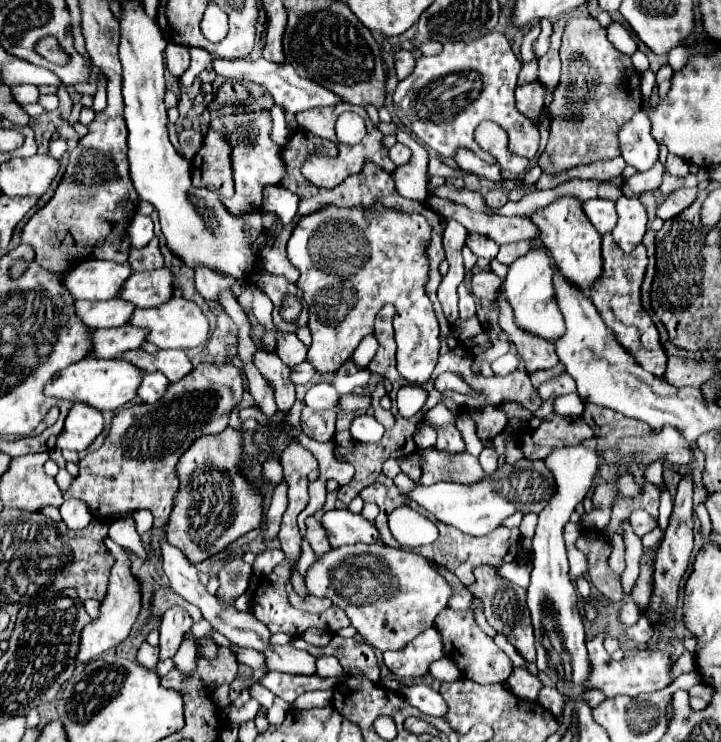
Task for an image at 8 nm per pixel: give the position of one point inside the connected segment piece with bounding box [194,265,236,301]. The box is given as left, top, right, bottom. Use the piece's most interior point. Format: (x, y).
(208, 284)

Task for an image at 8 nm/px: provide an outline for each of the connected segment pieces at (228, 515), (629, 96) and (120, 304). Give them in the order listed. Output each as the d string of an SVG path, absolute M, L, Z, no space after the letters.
M228 427L220 435L204 435L204 439L196 439L192 447L180 457L180 495L176 497L176 507L170 515L166 537L168 543L178 547L192 565L198 565L212 557L212 541L236 541L242 533L254 531L262 525L262 493L252 489L252 485L240 475L240 431Z
M572 17L566 23L560 47L562 77L554 89L550 115L550 137L538 165L548 175L574 169L598 159L620 155L616 131L642 107L640 75L630 55L616 51L606 41L606 29L592 17Z
M108 299L108 301L78 301L76 311L88 327L104 329L104 327L120 327L130 323L132 311L136 305L124 299Z

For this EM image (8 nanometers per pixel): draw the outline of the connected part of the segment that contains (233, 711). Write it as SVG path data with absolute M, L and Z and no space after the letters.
M253 698L240 709L230 706L229 721L237 724L254 720L259 710L259 703Z

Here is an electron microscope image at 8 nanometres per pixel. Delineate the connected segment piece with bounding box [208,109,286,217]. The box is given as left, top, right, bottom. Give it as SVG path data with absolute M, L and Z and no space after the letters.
M256 111L256 113L242 113L242 115L220 115L212 117L208 123L208 129L220 131L226 135L228 145L232 147L232 173L234 173L234 185L236 195L232 199L224 201L224 207L228 213L240 217L246 213L254 213L262 209L262 195L268 185L280 185L286 175L286 163L282 159L282 145L274 143L270 139L272 133L272 119L270 111Z

